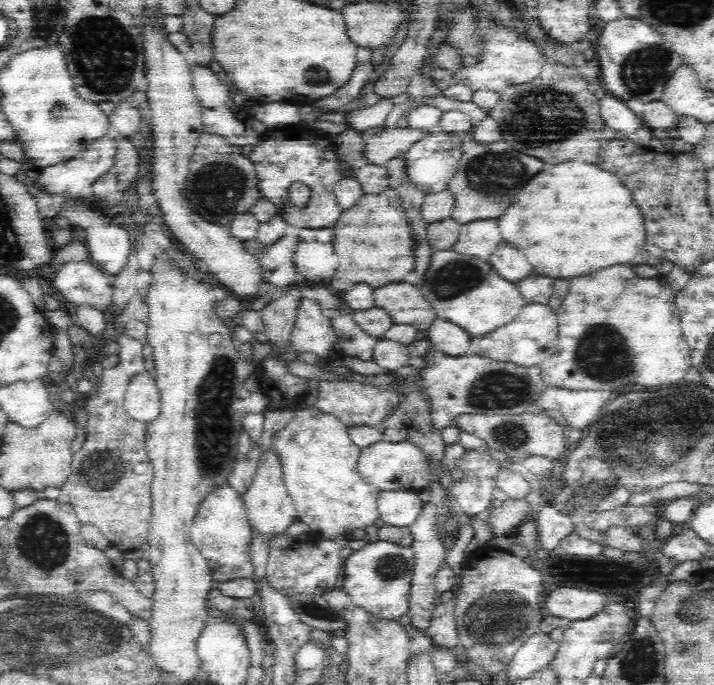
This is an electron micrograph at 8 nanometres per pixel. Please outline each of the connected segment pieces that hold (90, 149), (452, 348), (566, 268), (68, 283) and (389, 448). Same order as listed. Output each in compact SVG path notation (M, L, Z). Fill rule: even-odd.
M107 131L106 134L90 140L82 150L78 150L78 154L74 158L55 166L46 167L39 178L37 187L58 196L93 196L92 183L96 178L100 178L102 173L113 168L117 146L114 132Z
M435 320L429 326L432 349L448 356L464 356L469 352L472 337L450 321Z
M580 160L546 166L542 172L532 176L526 186L516 194L514 202L497 218L504 242L518 248L534 266L538 274L553 279L570 279L610 264L632 263L632 258L643 250L645 242L645 220L638 206L632 202L630 192L610 172L604 172L596 164Z
M90 259L85 261L70 260L70 262L60 264L58 273L53 280L53 286L56 296L62 301L72 302L72 304L89 302L102 311L113 304L113 277L104 273Z
M380 440L361 450L362 454L360 454L357 464L358 474L378 490L393 491L398 489L419 492L430 485L430 459L418 446L408 442L392 443Z

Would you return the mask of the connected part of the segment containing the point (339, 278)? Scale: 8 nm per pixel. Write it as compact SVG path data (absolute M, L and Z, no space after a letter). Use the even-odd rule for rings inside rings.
M386 187L378 194L363 194L358 204L342 211L333 226L334 254L338 256L338 268L330 280L330 288L342 294L354 284L368 284L380 288L382 284L402 282L402 278L414 268L412 236L404 224L404 212L399 204L398 192Z

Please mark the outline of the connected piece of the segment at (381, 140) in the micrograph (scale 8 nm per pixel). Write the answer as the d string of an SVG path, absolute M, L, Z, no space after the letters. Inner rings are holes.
M388 124L385 128L371 136L366 136L364 154L368 163L385 166L393 158L403 158L408 149L426 135L432 134L429 128L410 128L405 124Z

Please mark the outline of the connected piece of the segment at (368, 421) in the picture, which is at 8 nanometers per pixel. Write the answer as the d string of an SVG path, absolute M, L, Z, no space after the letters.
M321 382L315 394L316 406L322 412L338 417L346 427L372 426L381 429L382 418L386 417L399 400L399 396L385 388L371 388L359 386L350 382Z

